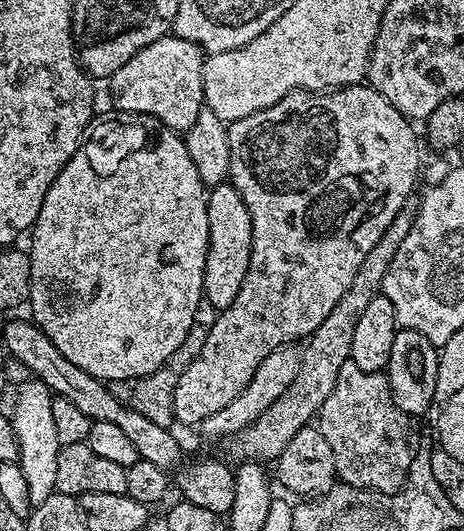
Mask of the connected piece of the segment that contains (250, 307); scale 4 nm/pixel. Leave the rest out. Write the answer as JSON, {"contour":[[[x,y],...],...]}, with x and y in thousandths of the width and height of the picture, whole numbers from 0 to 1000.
{"contour":[[[789,154],[763,158],[750,166],[707,169],[700,173],[655,173],[651,169],[625,173],[623,177],[614,177],[614,185],[606,185],[606,192],[588,192],[588,200],[580,200],[571,207],[554,207],[554,215],[537,215],[537,222],[504,226],[502,232],[489,237],[489,250],[494,252],[494,320],[498,322],[494,345],[506,352],[511,365],[519,365],[519,373],[528,373],[528,388],[537,388],[537,411],[545,418],[545,478],[537,478],[537,508],[528,508],[528,531],[519,531],[519,548],[511,554],[511,561],[502,561],[498,574],[478,582],[478,586],[466,593],[463,605],[459,606],[459,621],[450,621],[450,637],[442,637],[442,652],[433,652],[433,667],[425,667],[425,674],[416,674],[416,682],[407,682],[407,697],[399,697],[399,704],[390,704],[390,719],[381,719],[381,734],[373,742],[373,772],[377,774],[377,789],[388,800],[394,797],[425,802],[442,787],[450,787],[455,780],[466,780],[468,772],[483,770],[485,765],[494,763],[494,757],[502,757],[502,753],[528,734],[537,719],[543,718],[554,689],[558,689],[580,667],[599,655],[634,650],[655,637],[664,637],[692,614],[692,606],[698,606],[700,599],[709,597],[709,588],[718,584],[726,569],[741,559],[744,546],[750,546],[759,537],[761,524],[767,522],[769,508],[778,503],[778,493],[793,484],[795,471],[802,471],[804,463],[819,454],[821,444],[830,441],[830,433],[838,429],[838,422],[847,418],[847,411],[851,411],[873,384],[888,375],[890,367],[886,367],[886,360],[892,358],[894,345],[903,339],[903,271],[907,279],[907,264],[905,258],[903,264],[894,258],[894,249],[886,241],[892,241],[888,228],[866,218],[856,207],[856,200],[847,200],[847,192],[838,192],[838,185],[830,185],[813,168],[802,166],[800,160]]]}

